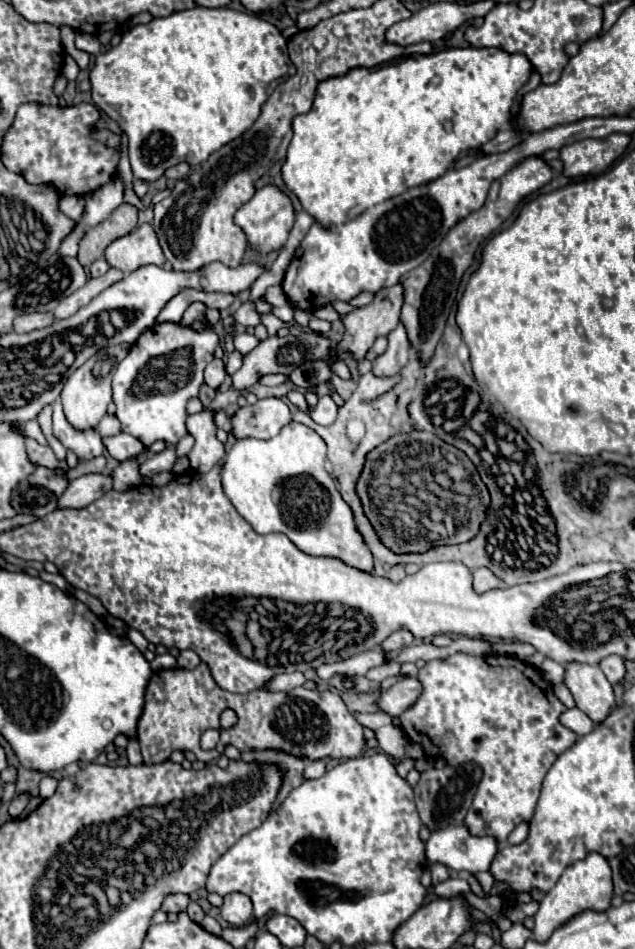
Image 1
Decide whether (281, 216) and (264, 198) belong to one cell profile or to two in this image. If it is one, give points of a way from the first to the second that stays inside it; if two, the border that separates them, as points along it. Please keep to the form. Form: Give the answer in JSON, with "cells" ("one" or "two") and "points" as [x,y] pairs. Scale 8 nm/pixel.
{"cells":"one","points":[[288,209]]}

